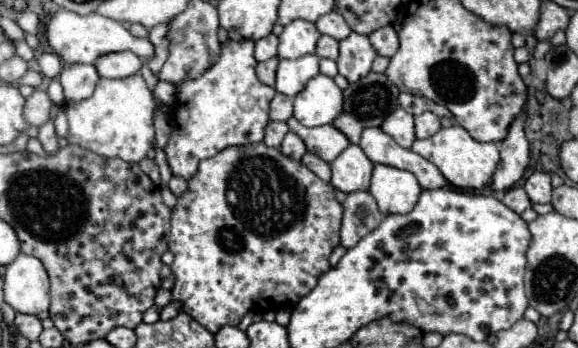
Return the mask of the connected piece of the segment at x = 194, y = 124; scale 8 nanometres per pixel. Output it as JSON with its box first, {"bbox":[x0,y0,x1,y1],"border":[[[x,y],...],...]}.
{"bbox":[164,39,276,181],"border":[[[228,39],[222,43],[220,59],[206,73],[180,83],[172,115],[174,123],[170,123],[172,133],[164,149],[174,177],[188,181],[192,175],[196,175],[200,161],[214,157],[218,151],[226,147],[258,143],[264,139],[268,109],[276,89],[260,83],[256,77],[256,65],[254,41]]]}

